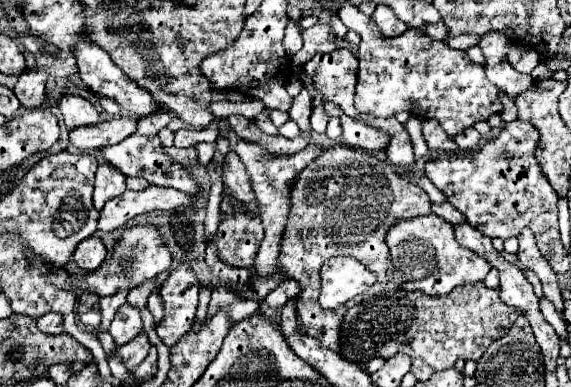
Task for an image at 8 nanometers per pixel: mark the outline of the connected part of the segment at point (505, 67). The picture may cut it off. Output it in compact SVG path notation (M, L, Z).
M488 31L480 37L478 43L478 47L486 57L488 81L492 81L510 99L516 99L526 91L526 87L532 85L534 79L532 75L522 75L512 69L512 65L506 59L510 45L512 45L510 39L502 31Z

